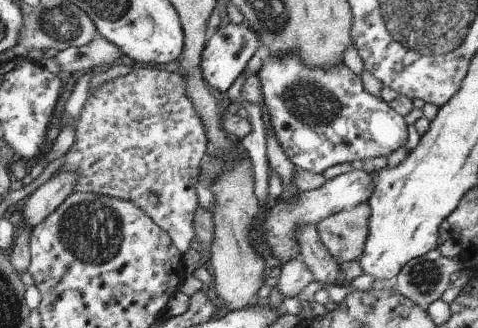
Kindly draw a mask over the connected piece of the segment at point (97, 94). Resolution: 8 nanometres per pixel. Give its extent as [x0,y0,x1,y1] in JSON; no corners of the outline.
[53,67,208,254]

